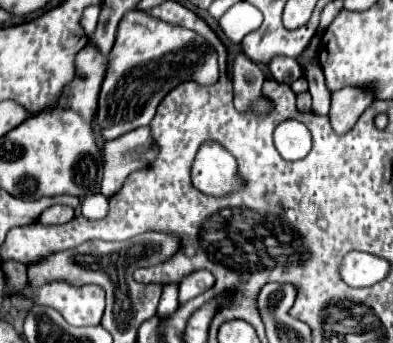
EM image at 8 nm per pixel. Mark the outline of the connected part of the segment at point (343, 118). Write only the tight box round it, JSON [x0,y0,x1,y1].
[329,86,373,134]

